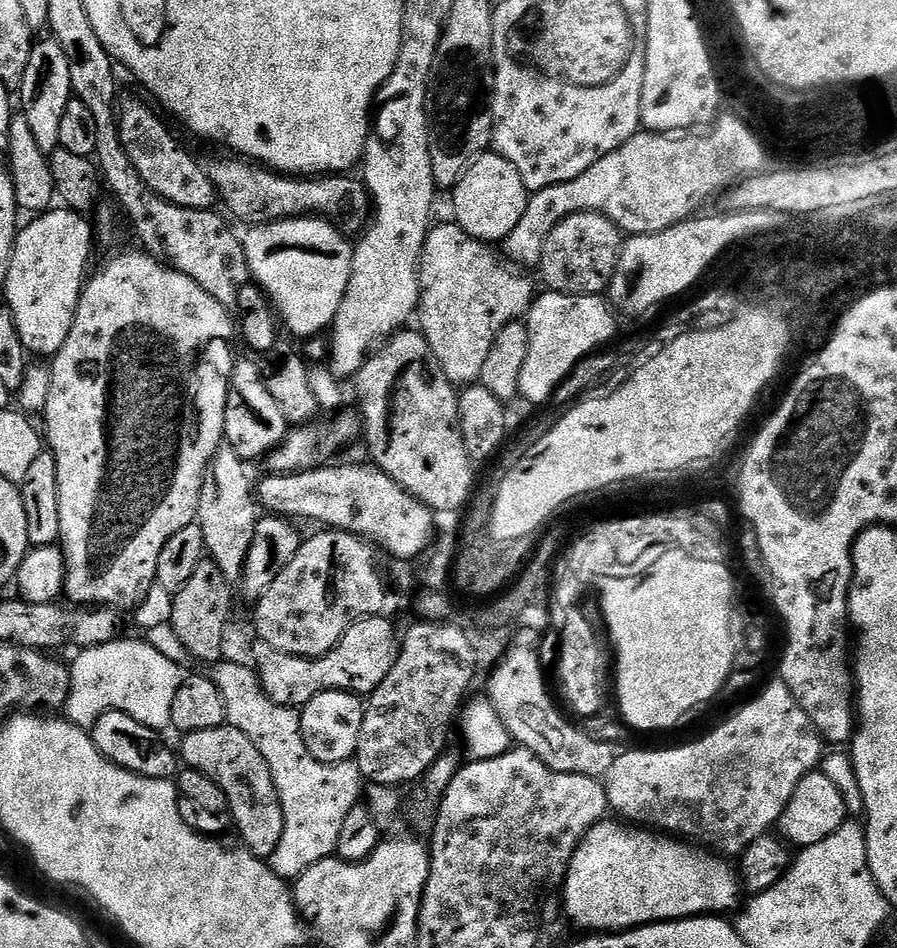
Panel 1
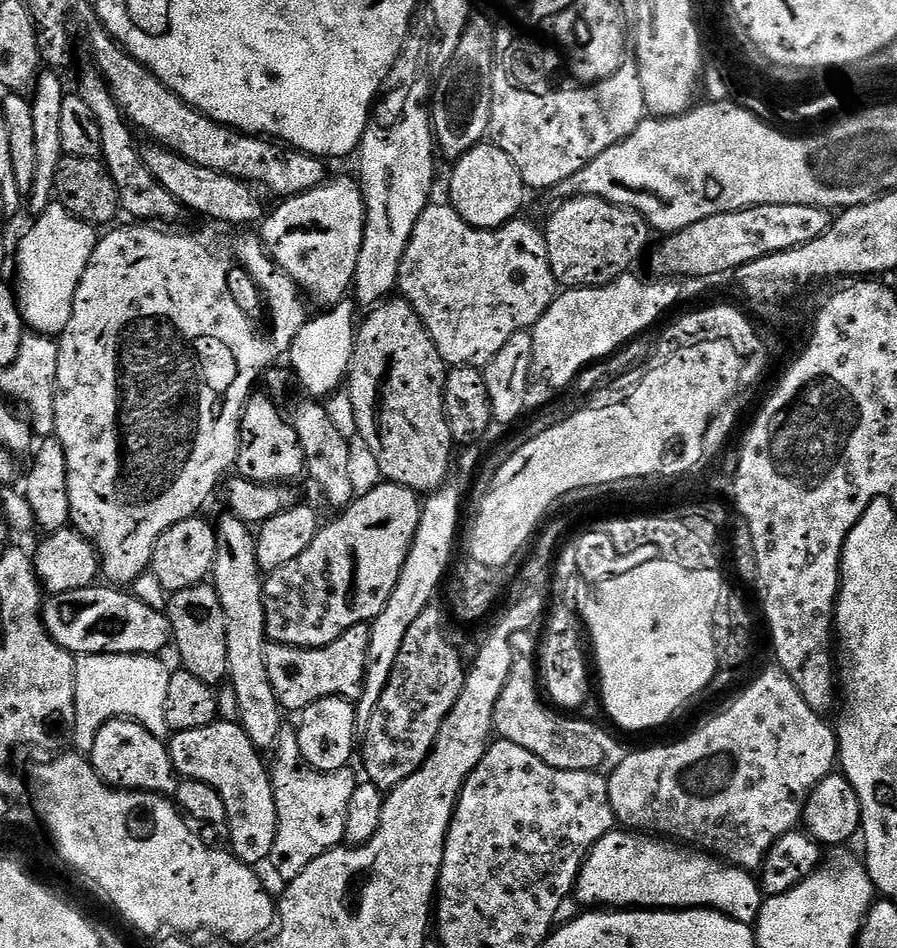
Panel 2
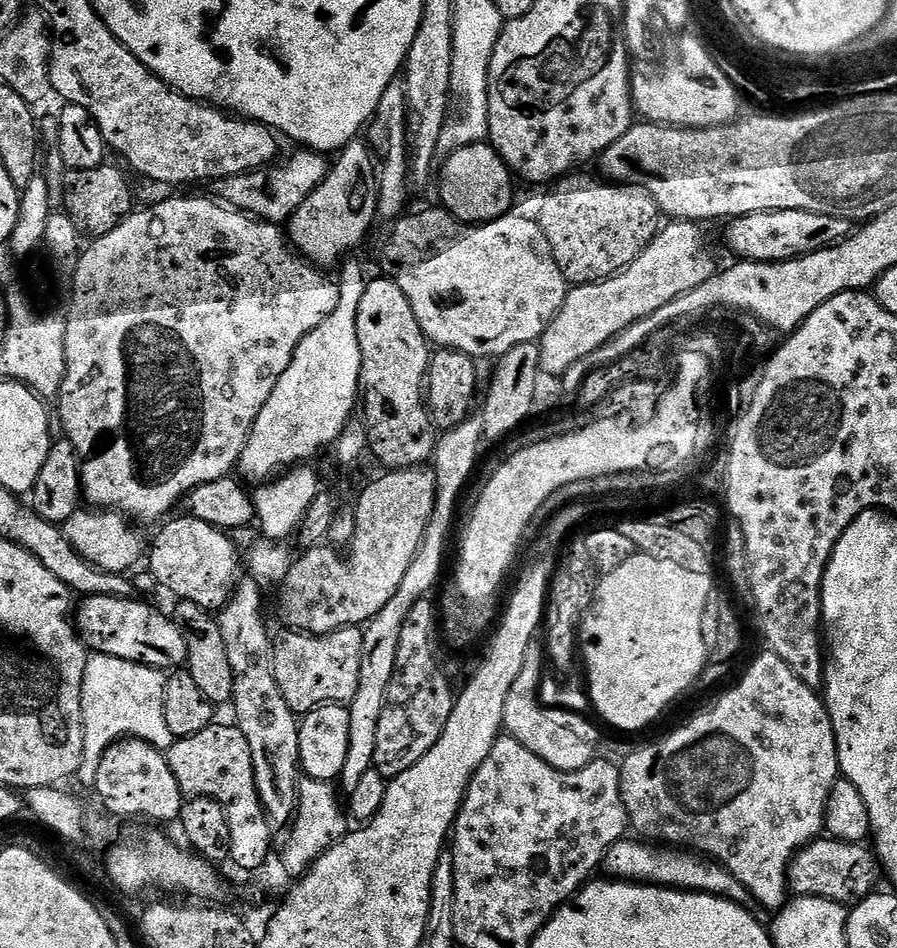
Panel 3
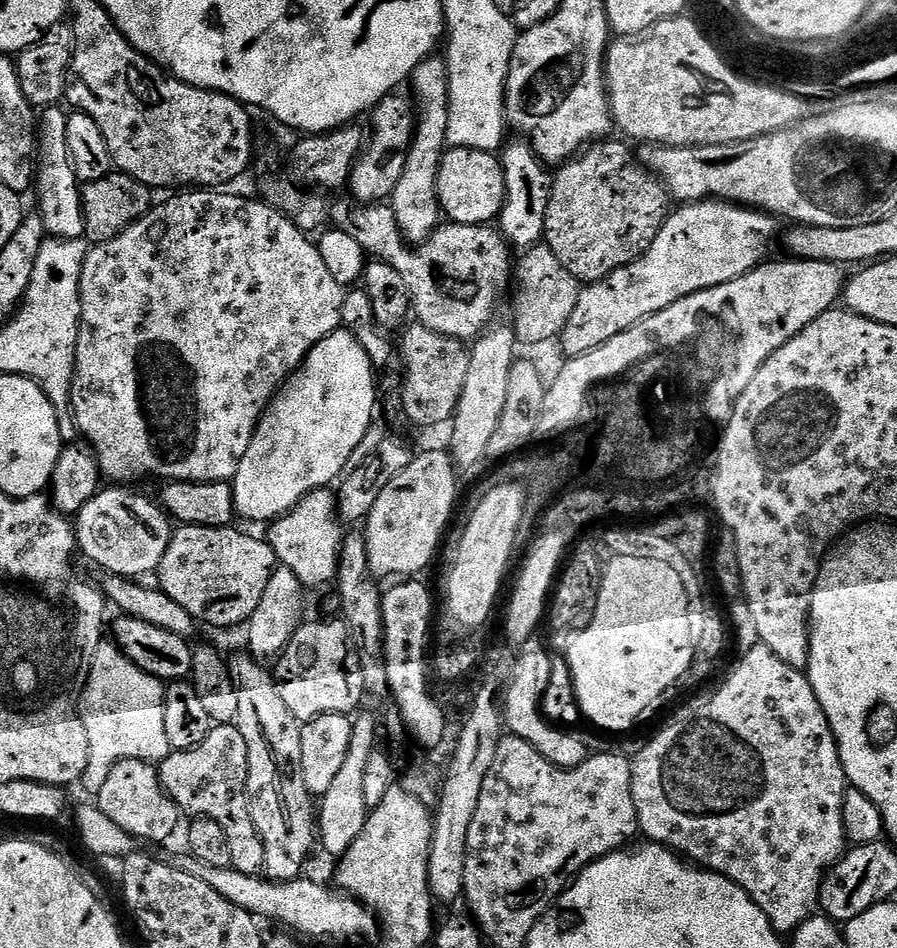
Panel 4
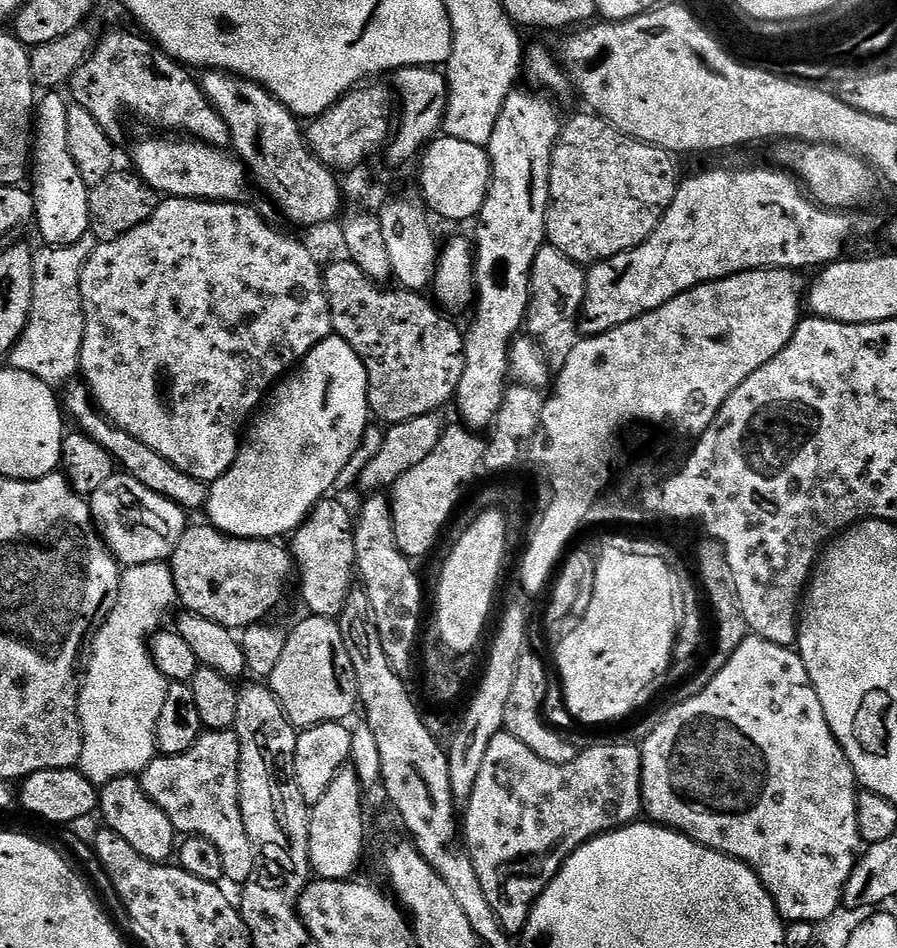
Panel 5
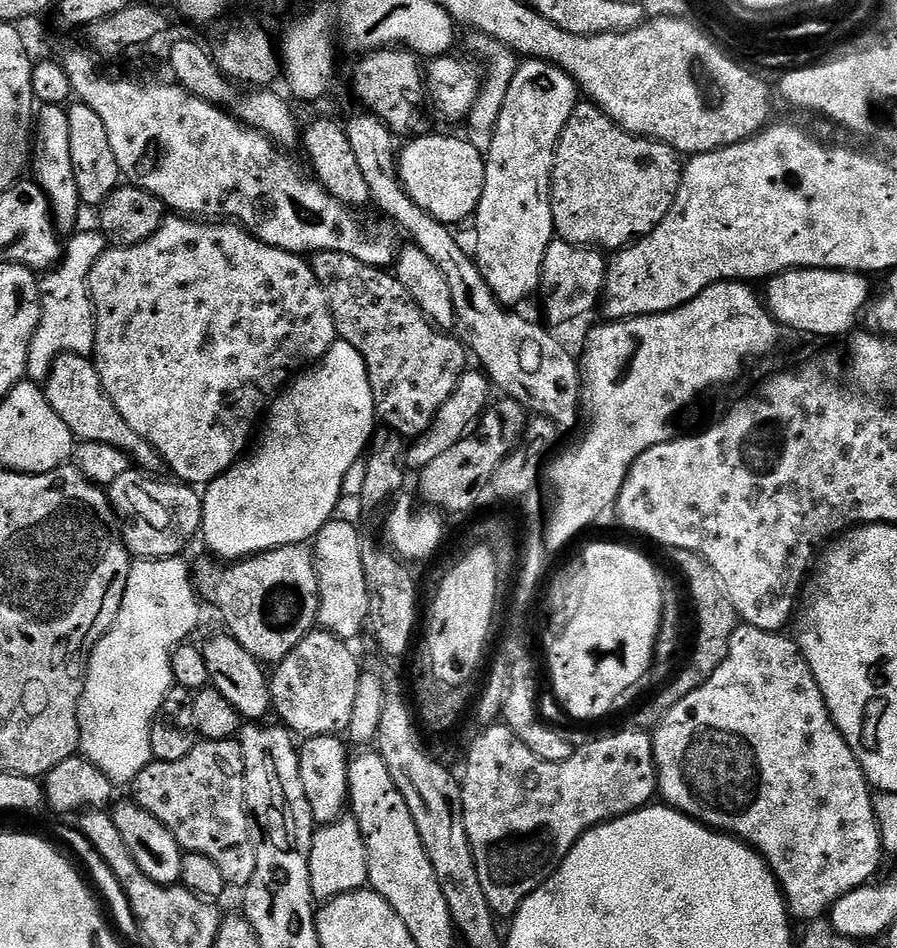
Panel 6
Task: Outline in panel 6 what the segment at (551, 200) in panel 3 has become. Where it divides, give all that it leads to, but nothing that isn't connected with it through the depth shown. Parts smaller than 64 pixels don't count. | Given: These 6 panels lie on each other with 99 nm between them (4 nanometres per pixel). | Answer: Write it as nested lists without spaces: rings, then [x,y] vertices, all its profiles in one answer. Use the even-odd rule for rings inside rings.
[[[591,102],[581,103],[574,110],[574,114],[570,118],[570,122],[566,122],[566,126],[562,130],[560,140],[556,144],[556,160],[552,164],[552,227],[555,235],[559,239],[565,240],[568,244],[578,244],[586,248],[595,248],[597,250],[609,250],[608,248],[616,248],[615,250],[623,250],[629,244],[651,234],[662,222],[662,218],[666,218],[666,214],[670,210],[670,206],[674,202],[674,198],[680,189],[680,177],[682,175],[682,160],[676,149],[669,144],[662,144],[658,140],[650,140],[647,136],[633,136],[627,132],[625,128],[620,128],[607,114],[597,108]]]

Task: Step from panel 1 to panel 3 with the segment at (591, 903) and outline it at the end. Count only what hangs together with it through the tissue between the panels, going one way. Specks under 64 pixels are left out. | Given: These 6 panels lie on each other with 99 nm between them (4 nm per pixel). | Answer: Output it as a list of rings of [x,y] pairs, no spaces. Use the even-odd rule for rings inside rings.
[[[625,838],[605,854],[602,868],[609,872],[605,872],[609,877],[625,882],[659,884],[666,888],[678,888],[682,892],[709,892],[712,896],[725,896],[735,904],[747,905],[750,900],[746,886],[742,886],[742,882],[738,882],[738,878],[734,878],[734,874],[730,874],[723,864],[675,846],[657,846],[652,842]]]

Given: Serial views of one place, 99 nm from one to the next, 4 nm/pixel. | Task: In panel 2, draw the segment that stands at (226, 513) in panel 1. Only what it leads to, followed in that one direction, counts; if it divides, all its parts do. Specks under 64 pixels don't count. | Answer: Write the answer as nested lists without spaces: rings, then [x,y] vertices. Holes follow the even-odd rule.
[[[224,514],[220,521],[215,521],[214,527],[216,557],[210,583],[216,589],[218,602],[222,602],[222,610],[226,614],[226,658],[230,687],[238,698],[238,723],[246,730],[256,748],[272,750],[280,739],[280,731],[286,727],[286,716],[274,694],[274,686],[270,684],[270,674],[266,674],[269,638],[264,609],[265,577],[258,566],[256,538],[249,525],[231,514]]]

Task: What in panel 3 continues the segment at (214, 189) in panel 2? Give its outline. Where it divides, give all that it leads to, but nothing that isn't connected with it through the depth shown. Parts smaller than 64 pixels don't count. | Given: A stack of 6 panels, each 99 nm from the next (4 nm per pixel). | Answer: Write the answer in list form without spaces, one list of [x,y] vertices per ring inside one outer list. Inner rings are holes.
[[[296,150],[293,156],[288,156],[281,162],[273,162],[266,168],[256,168],[246,174],[228,176],[225,180],[215,181],[215,195],[229,208],[235,208],[257,220],[265,220],[268,224],[287,225],[292,215],[322,186],[328,176],[330,160],[323,152],[311,150]]]

